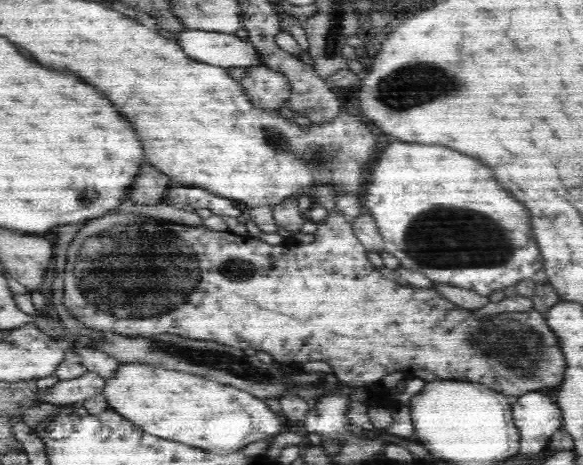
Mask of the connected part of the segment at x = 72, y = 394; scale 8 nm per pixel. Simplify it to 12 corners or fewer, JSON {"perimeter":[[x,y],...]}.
{"perimeter":[[83,369],[59,378],[48,390],[35,390],[39,402],[79,405],[101,393],[104,377]]}

